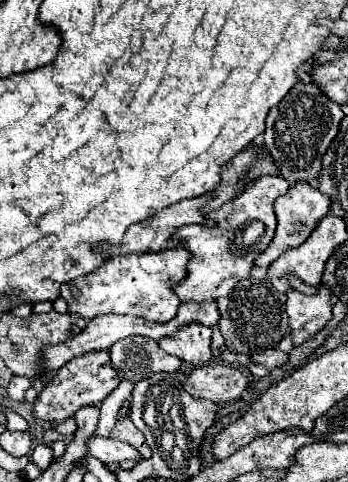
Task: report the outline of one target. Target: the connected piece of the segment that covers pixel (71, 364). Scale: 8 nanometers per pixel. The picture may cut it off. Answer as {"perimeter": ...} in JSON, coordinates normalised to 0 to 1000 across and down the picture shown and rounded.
{"perimeter":[[[279,726],[279,730],[216,739],[181,763],[170,763],[152,788],[112,813],[112,826],[95,834],[101,863],[124,876],[141,876],[141,871],[181,876],[193,867],[210,867],[210,859],[227,846],[296,834],[342,801],[342,793],[348,784],[319,759],[313,726]]]}

